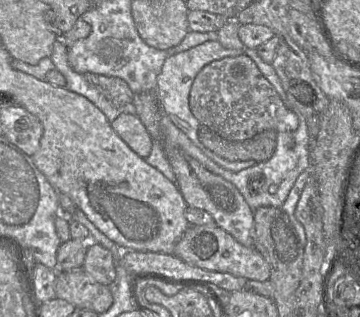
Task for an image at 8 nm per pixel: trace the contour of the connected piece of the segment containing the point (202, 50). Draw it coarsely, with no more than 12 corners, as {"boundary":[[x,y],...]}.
{"boundary":[[206,41],[168,56],[157,77],[160,110],[204,154],[189,107],[197,74],[243,51]]}

